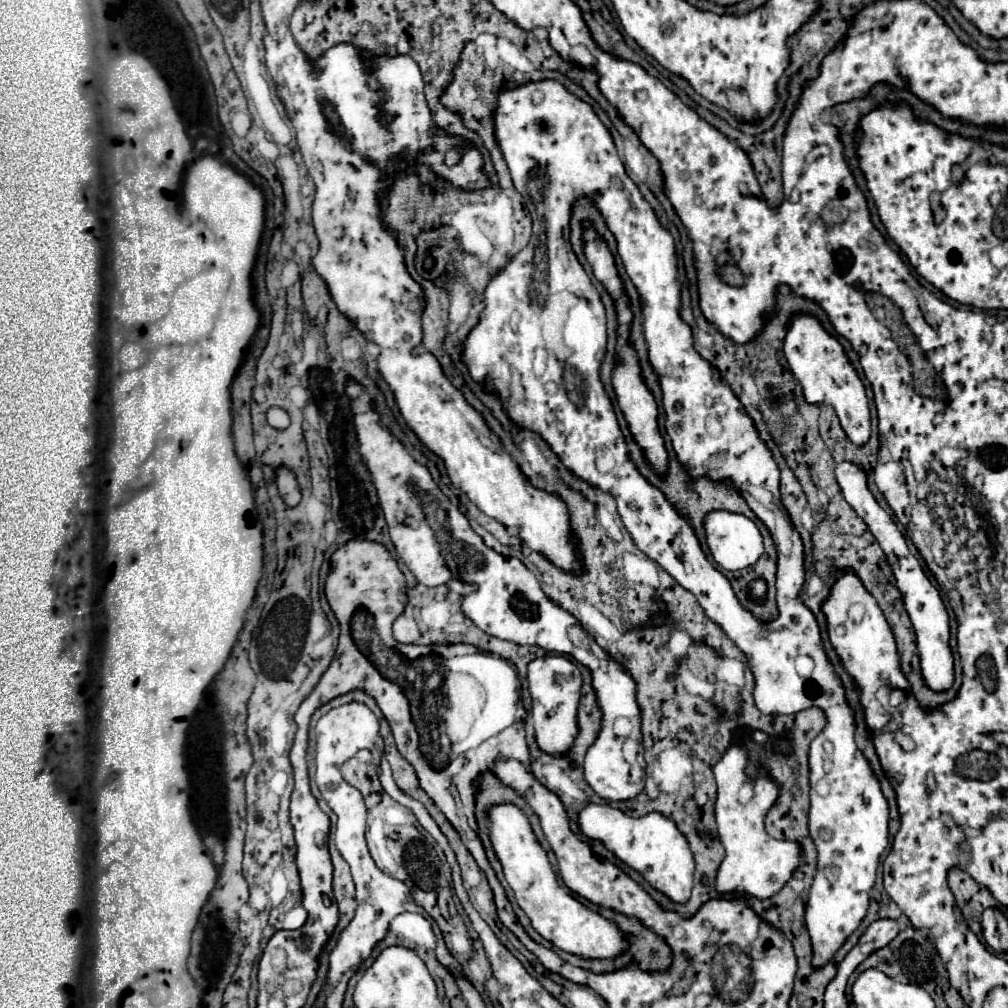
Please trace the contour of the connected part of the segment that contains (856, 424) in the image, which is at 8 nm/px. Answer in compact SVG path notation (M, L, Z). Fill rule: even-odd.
M799 315L791 321L791 327L787 331L787 337L783 341L783 353L787 357L787 363L793 371L793 375L800 382L803 394L806 401L810 404L824 403L833 405L835 411L837 411L837 417L841 421L841 427L843 431L847 433L847 437L853 441L853 443L859 443L863 445L867 439L869 439L869 429L871 429L871 421L869 421L869 403L867 403L867 395L865 395L865 385L861 383L857 371L853 369L853 365L849 363L841 343L837 339L833 339L823 327L821 323L811 317L811 315Z

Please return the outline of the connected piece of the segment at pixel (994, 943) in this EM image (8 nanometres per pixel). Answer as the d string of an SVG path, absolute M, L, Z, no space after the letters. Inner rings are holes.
M987 908L983 911L981 925L983 925L983 939L985 939L985 943L987 943L991 949L1001 951L1001 947L999 947L999 931L997 931L994 908Z

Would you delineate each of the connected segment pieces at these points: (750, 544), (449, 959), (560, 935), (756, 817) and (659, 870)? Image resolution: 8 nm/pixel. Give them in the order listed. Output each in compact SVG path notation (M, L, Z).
M713 511L705 519L705 529L707 529L707 543L713 553L713 559L727 571L745 569L753 565L763 553L763 537L757 525L745 515L737 515L729 511Z
M431 921L431 923L433 923L433 931L435 931L435 935L437 935L437 949L435 949L437 961L439 961L441 965L449 967L449 971L451 971L451 973L461 973L461 967L459 967L459 963L453 959L453 955L447 951L447 947L445 947L445 943L443 943L443 937L441 937L441 931L439 931L439 927L435 925L435 921Z
M493 805L487 809L487 819L491 847L503 865L503 873L515 893L515 901L527 913L533 929L543 939L567 953L587 959L619 957L619 953L627 949L627 945L623 945L623 933L619 933L619 925L591 911L559 887L545 849L539 845L531 823L517 805Z
M717 763L717 767L714 766L713 773L715 777L715 781L749 781L753 782L754 786L754 795L753 803L749 801L747 805L743 805L741 801L739 801L739 787L737 787L737 783L719 783L719 795L717 797L717 801L715 803L715 819L717 827L719 827L719 839L721 839L721 843L723 843L723 847L725 847L725 851L727 851L727 859L729 859L729 885L721 885L721 893L733 893L733 891L737 891L737 893L749 893L749 895L753 895L753 897L759 897L759 899L767 899L767 897L773 897L785 883L787 883L787 879L793 875L793 871L795 871L795 867L799 865L799 845L797 843L791 843L791 841L777 841L777 839L773 839L771 835L767 835L765 833L765 827L763 827L763 817L766 816L767 811L769 811L769 807L775 803L775 799L777 799L777 795L779 793L779 786L772 779L767 777L767 773L761 773L761 777L757 777L755 779L750 779L746 773L745 767L745 777L737 771L737 769L733 769L733 767L727 767L727 763Z
M589 803L579 813L579 825L587 837L607 843L607 847L623 863L637 869L649 881L649 885L653 885L657 891L665 893L677 903L687 901L693 885L695 862L691 857L691 849L685 835L677 829L673 819L663 817L663 813L649 813L645 817L633 819L633 817L627 817L623 811L611 807L609 803L603 803L603 805Z

